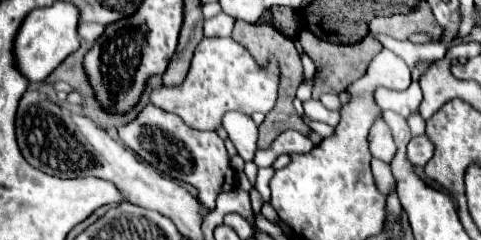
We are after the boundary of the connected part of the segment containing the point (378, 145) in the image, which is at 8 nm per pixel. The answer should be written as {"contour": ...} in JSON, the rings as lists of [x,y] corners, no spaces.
{"contour":[[[383,119],[375,121],[375,125],[371,127],[371,133],[369,133],[369,149],[371,149],[371,155],[379,161],[385,161],[385,163],[391,163],[395,153],[397,153],[397,147],[393,143],[393,137],[389,133],[389,127],[385,125]]]}

